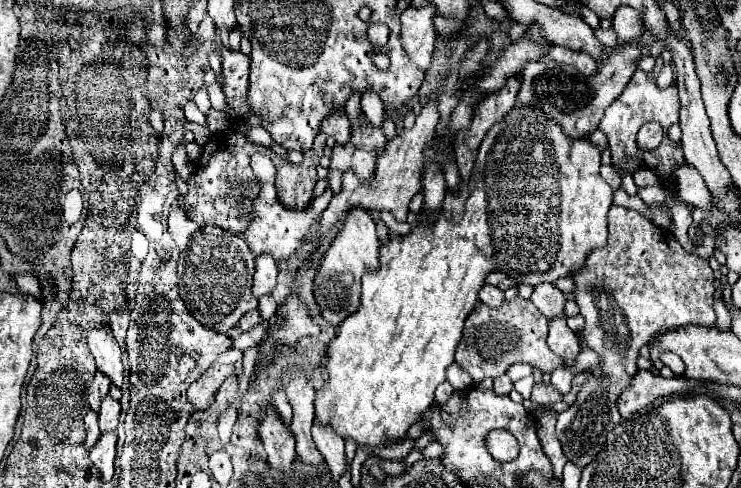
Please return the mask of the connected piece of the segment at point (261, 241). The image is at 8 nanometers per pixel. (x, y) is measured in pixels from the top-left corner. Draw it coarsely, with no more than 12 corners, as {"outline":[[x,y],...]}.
{"outline":[[251,157],[261,181],[245,241],[255,255],[289,259],[327,209],[327,189],[307,209],[289,211],[275,193],[273,161]]}

